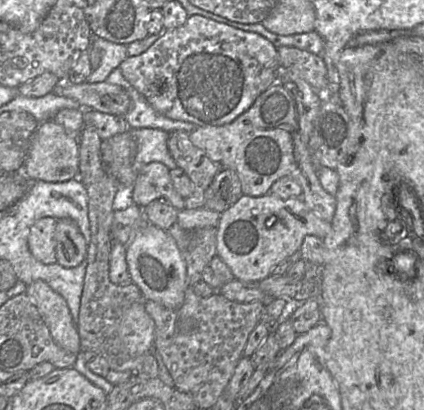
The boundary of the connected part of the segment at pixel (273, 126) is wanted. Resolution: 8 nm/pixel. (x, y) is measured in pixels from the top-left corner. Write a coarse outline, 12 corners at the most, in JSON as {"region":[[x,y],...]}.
{"region":[[281,81],[232,122],[189,138],[236,172],[243,195],[289,176],[307,206],[332,222]]}

